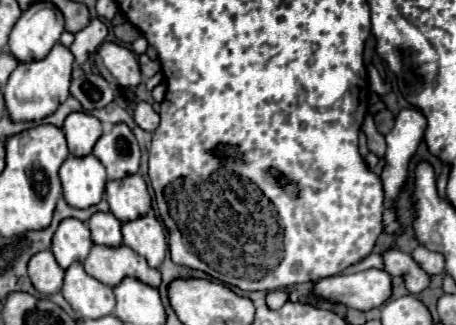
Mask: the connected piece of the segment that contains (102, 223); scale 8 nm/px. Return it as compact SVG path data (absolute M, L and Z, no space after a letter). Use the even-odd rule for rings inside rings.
M108 211L108 213L94 213L88 219L88 227L92 233L92 241L98 245L108 245L108 247L118 247L122 243L122 233L120 233L120 221Z

